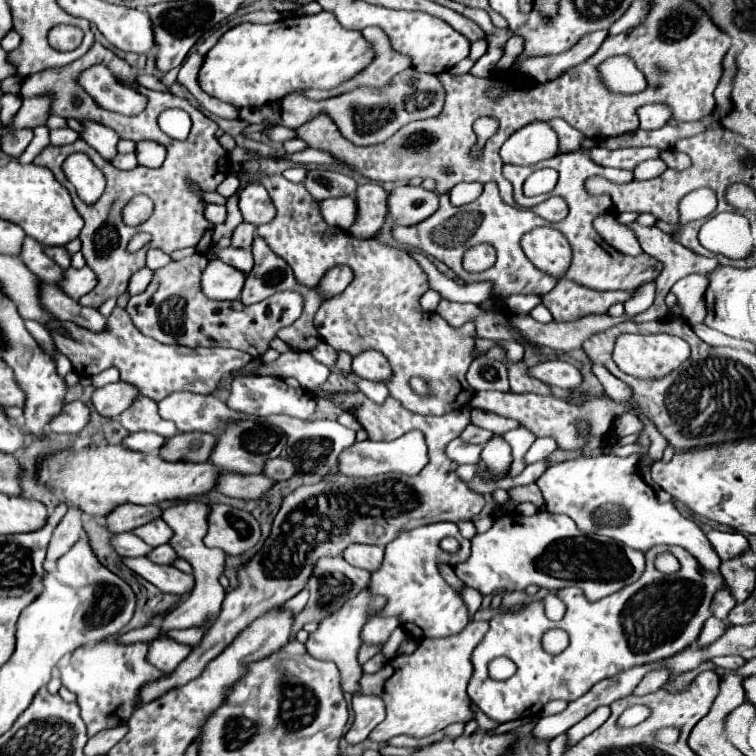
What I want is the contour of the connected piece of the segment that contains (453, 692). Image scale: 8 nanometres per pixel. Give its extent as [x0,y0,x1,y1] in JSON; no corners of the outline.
[360,622,488,744]

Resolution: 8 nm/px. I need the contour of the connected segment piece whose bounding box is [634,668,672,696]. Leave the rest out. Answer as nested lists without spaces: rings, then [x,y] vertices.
[[[656,668],[652,672],[648,672],[642,682],[636,686],[634,694],[636,696],[642,696],[642,694],[650,694],[650,692],[656,692],[668,678],[672,676],[672,672],[668,668]]]

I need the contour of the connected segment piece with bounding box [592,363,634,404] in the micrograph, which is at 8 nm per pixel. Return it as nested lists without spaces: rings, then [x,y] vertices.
[[[594,364],[594,374],[598,376],[598,380],[604,384],[604,392],[612,398],[612,400],[616,400],[616,402],[628,402],[630,404],[630,400],[634,400],[632,398],[632,388],[630,386],[626,386],[622,380],[618,380],[618,378],[614,378],[606,368],[602,368],[600,364]]]

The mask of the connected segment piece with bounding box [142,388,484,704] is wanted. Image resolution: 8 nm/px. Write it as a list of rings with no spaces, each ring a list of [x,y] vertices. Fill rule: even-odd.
[[[320,388],[314,390],[318,398],[328,398],[336,402],[344,412],[350,412],[362,428],[368,430],[369,439],[392,441],[418,428],[428,444],[430,462],[426,468],[416,476],[400,476],[396,480],[370,480],[370,490],[362,490],[362,480],[344,476],[336,472],[334,476],[326,476],[320,482],[304,484],[288,494],[282,502],[282,508],[274,520],[272,534],[264,542],[262,550],[238,570],[240,586],[226,594],[222,602],[222,612],[214,622],[214,628],[206,632],[202,642],[190,652],[190,656],[170,674],[170,680],[162,680],[162,684],[154,684],[154,688],[146,688],[142,692],[142,704],[156,700],[164,692],[176,686],[184,686],[186,682],[194,680],[206,664],[222,654],[222,650],[250,626],[256,618],[264,616],[266,612],[282,606],[286,600],[296,596],[300,590],[306,588],[306,580],[310,578],[316,562],[322,556],[342,556],[342,552],[350,544],[376,544],[386,546],[392,542],[400,532],[422,524],[432,522],[460,522],[468,520],[474,522],[474,516],[480,514],[484,508],[484,496],[472,492],[458,476],[454,464],[446,454],[444,448],[450,440],[462,434],[462,430],[470,424],[470,410],[454,410],[444,416],[420,416],[406,410],[398,400],[392,396],[386,398],[384,404],[370,402],[362,392],[338,392],[328,394]],[[398,488],[398,490],[392,490]],[[420,520],[420,522],[410,522]]]

